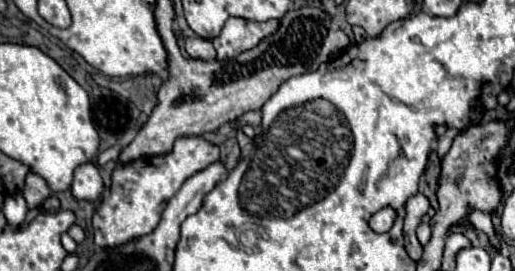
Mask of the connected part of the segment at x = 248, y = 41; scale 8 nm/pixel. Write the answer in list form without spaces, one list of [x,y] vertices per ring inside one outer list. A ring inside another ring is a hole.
[[[228,18],[220,36],[214,38],[214,48],[218,52],[218,60],[236,58],[238,54],[256,48],[260,40],[272,32],[276,32],[278,20],[268,22],[246,22],[242,18]]]

